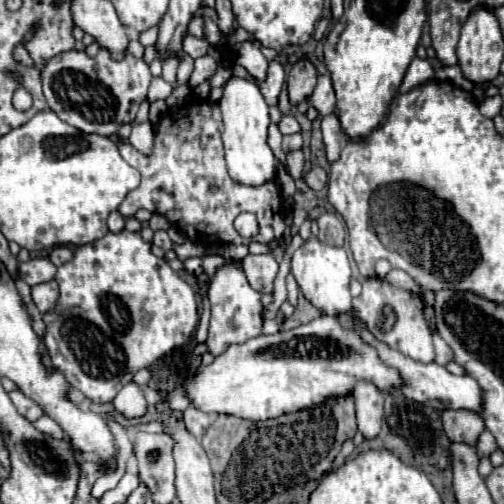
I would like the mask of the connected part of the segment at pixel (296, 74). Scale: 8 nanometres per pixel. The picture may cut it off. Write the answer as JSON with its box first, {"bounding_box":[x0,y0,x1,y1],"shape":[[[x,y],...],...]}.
{"bounding_box":[287,58,317,104],"shape":[[[301,58],[293,64],[289,78],[287,78],[287,88],[289,88],[289,98],[293,104],[299,104],[301,100],[309,98],[315,90],[317,84],[317,70],[315,66],[307,60]]]}

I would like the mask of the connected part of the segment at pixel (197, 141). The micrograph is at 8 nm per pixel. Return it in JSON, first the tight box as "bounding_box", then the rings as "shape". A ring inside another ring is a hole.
{"bounding_box":[117,104,283,246],"shape":[[[191,104],[189,114],[183,110],[169,112],[157,124],[153,154],[145,156],[135,150],[129,142],[117,142],[119,154],[127,164],[141,172],[141,184],[127,194],[119,212],[125,218],[133,218],[139,208],[165,216],[177,230],[181,230],[191,242],[201,246],[219,244],[269,244],[283,236],[283,208],[281,196],[273,182],[265,186],[251,188],[235,184],[225,166],[225,152],[221,142],[221,110],[217,104]],[[241,212],[253,212],[259,218],[259,234],[253,238],[243,238],[233,228],[233,220]]]}

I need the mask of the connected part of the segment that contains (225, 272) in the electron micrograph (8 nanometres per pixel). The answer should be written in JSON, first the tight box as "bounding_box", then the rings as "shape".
{"bounding_box":[205,264,263,356],"shape":[[[229,264],[219,268],[209,282],[207,296],[211,304],[211,322],[209,322],[209,336],[205,344],[213,356],[223,354],[231,344],[243,344],[249,338],[255,338],[261,334],[261,326],[263,326],[261,292],[249,286],[239,264]]]}

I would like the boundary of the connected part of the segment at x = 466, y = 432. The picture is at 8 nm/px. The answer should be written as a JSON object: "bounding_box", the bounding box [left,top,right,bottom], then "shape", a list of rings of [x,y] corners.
{"bounding_box":[443,410,485,446],"shape":[[[445,410],[443,416],[443,428],[451,442],[465,442],[469,446],[475,446],[481,432],[485,430],[485,424],[479,414],[469,414],[469,410]]]}

